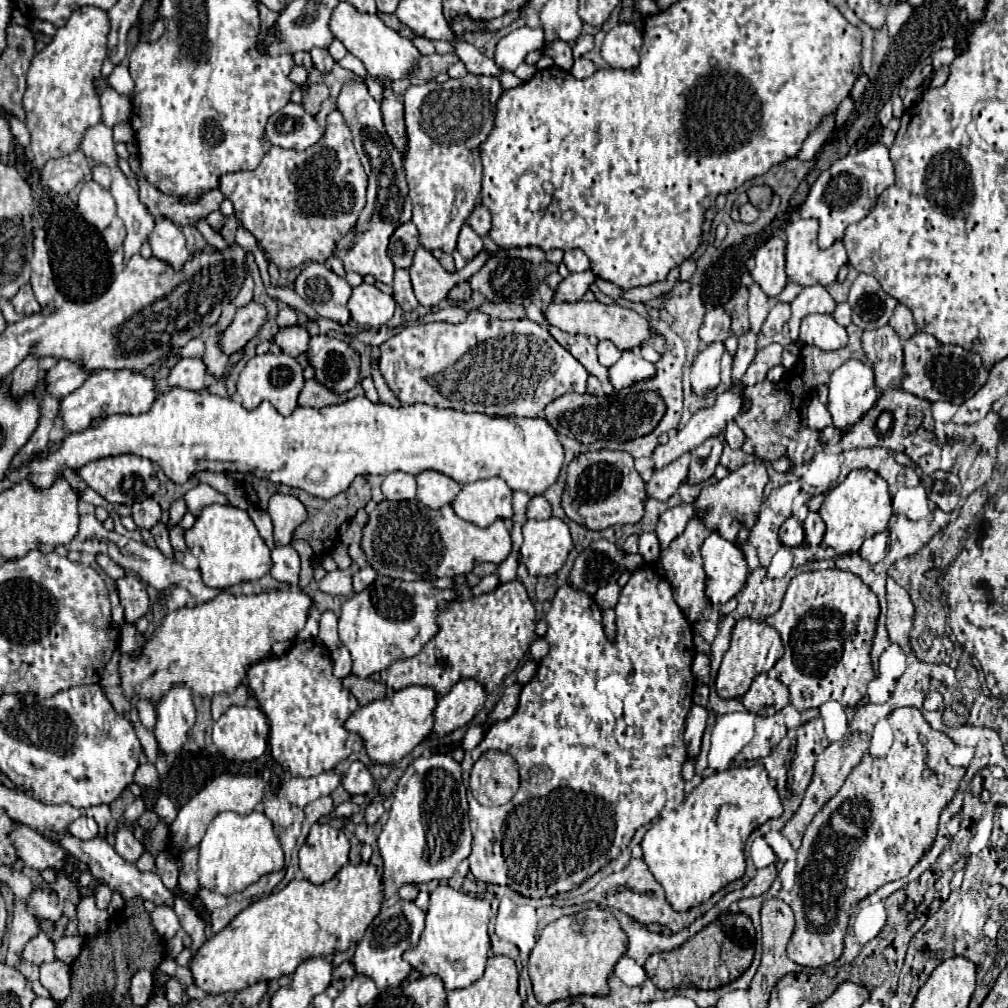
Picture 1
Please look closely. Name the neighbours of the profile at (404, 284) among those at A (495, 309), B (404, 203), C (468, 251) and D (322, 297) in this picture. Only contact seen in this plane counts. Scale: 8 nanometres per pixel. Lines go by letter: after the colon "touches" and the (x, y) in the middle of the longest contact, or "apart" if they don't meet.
A: apart
B: touches (393, 276)
C: apart
D: apart

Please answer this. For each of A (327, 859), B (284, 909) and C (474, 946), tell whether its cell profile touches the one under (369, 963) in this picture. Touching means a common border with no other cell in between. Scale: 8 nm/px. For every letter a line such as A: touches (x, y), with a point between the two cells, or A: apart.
A: apart
B: touches (369, 924)
C: touches (416, 944)

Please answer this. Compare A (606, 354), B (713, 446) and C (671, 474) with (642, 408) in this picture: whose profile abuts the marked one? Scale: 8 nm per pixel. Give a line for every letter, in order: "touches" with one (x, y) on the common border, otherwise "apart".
A: apart
B: apart
C: apart

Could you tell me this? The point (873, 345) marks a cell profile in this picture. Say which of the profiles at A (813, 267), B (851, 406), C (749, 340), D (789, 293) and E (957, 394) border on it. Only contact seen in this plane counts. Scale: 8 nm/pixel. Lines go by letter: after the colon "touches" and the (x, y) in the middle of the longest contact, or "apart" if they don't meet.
A: apart
B: touches (874, 376)
C: apart
D: apart
E: touches (902, 365)

